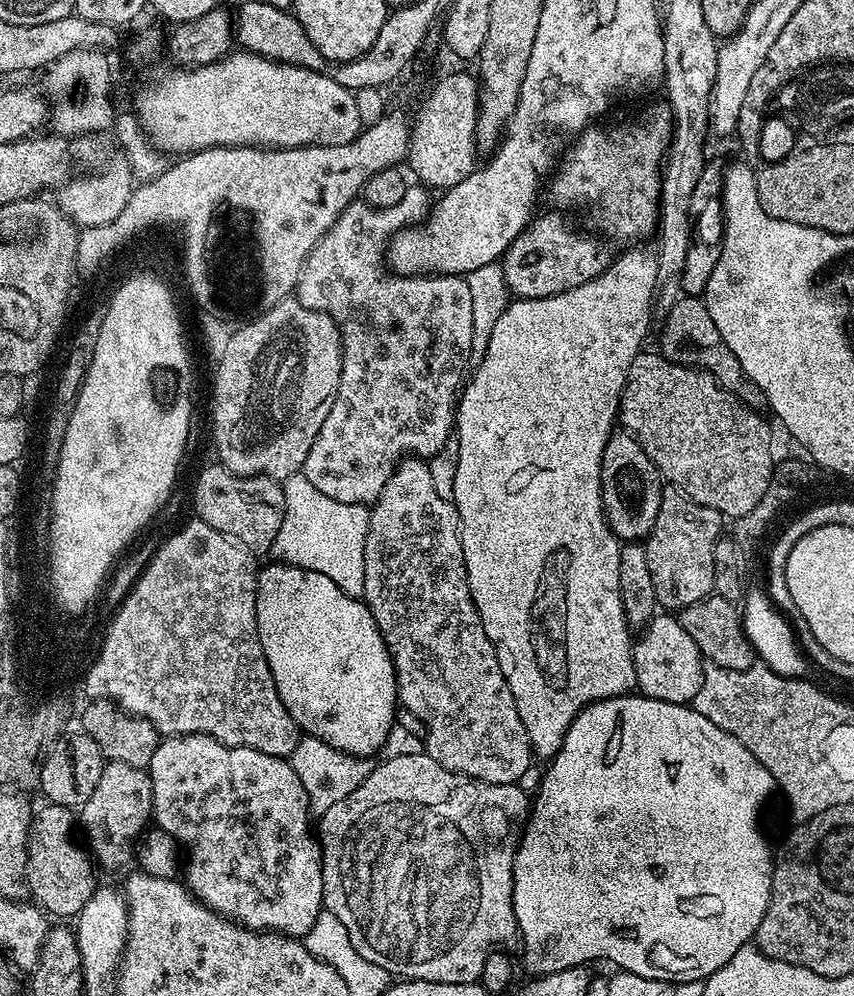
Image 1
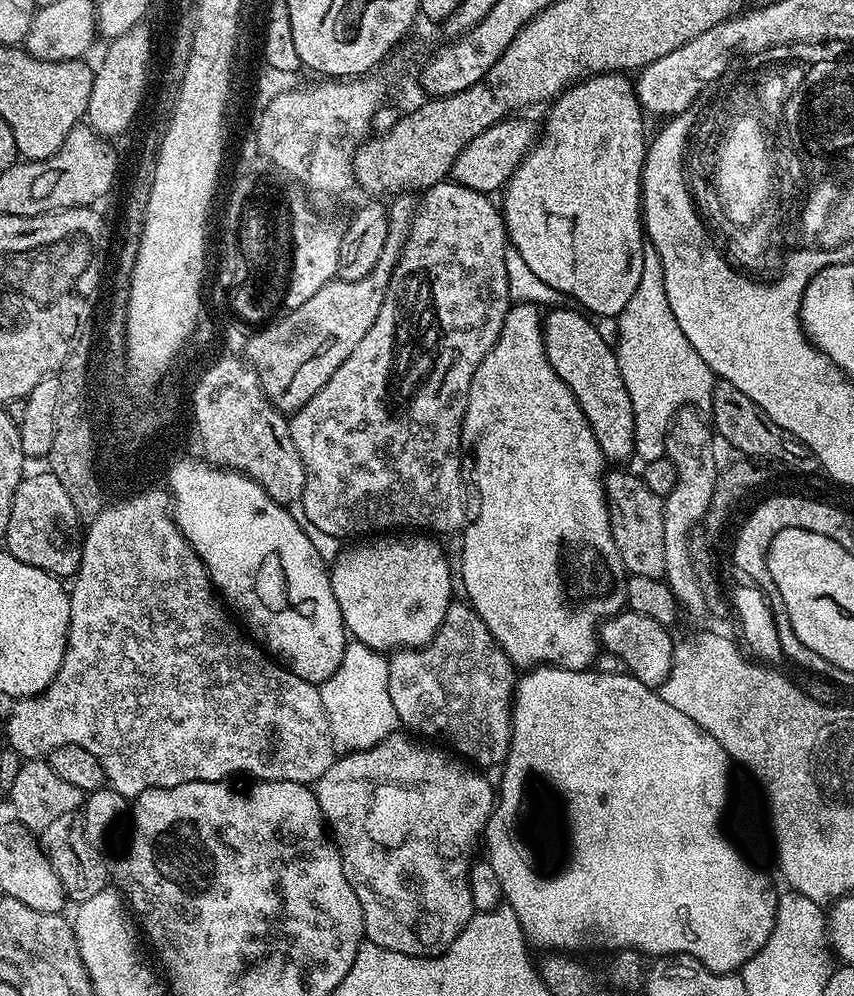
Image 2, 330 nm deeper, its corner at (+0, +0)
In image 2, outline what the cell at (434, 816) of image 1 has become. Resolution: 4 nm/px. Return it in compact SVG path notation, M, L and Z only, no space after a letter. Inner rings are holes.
M400 735L387 736L382 742L378 742L372 748L367 748L361 752L343 753L330 766L330 770L326 770L326 774L322 774L322 778L316 781L314 791L318 798L318 806L324 815L324 823L327 824L328 831L340 850L340 857L344 859L346 878L350 882L354 894L358 894L358 902L364 911L365 937L386 950L394 950L411 956L431 956L449 948L454 942L454 938L458 938L460 931L468 925L468 919L474 915L472 894L468 885L469 869L474 863L472 839L480 831L483 833L489 827L489 825L487 826L488 819L491 816L493 819L494 809L498 804L498 792L494 787L493 781L491 784L486 777L479 776L479 774L484 774L477 771L475 767L469 766L463 759L457 758L455 755L449 754L431 743L421 742L411 735Z

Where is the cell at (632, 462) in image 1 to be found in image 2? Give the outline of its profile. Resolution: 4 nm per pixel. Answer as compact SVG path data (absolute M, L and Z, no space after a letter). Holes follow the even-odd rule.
M553 307L549 311L552 313L543 317L546 358L550 366L554 366L558 378L562 378L574 394L578 406L582 406L582 414L586 414L590 430L594 430L594 438L605 461L628 462L624 460L632 460L635 450L634 408L622 380L613 345L602 340L595 323L583 311L564 307Z

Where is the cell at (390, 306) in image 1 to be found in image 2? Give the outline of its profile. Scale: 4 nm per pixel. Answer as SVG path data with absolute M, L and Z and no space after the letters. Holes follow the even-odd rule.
M441 182L423 189L422 195L418 200L416 217L413 218L412 225L410 226L408 241L404 244L402 254L394 266L394 274L390 278L390 286L386 290L386 298L382 302L382 310L378 310L378 318L374 318L374 326L370 326L370 330L366 330L366 338L362 338L362 342L358 342L358 346L354 346L354 350L350 350L350 358L346 358L342 362L342 366L338 366L338 370L334 370L334 374L330 374L330 382L326 382L326 386L322 386L322 390L318 390L318 394L314 394L314 398L310 398L310 402L306 402L306 406L302 406L296 412L291 413L288 421L290 438L294 438L294 446L298 446L298 454L302 458L302 466L306 470L306 486L304 487L304 493L299 498L298 504L299 507L303 508L306 518L310 518L310 522L314 522L314 526L318 526L318 530L323 530L325 534L330 534L337 538L345 538L344 536L364 538L369 534L384 534L389 530L423 530L428 534L440 534L436 532L456 534L465 527L466 521L470 516L470 508L468 512L468 504L464 501L464 480L460 477L460 448L462 449L462 441L464 439L464 415L466 414L468 391L470 390L470 382L474 378L474 370L478 370L482 358L486 358L486 354L494 346L494 342L498 342L498 338L502 334L502 322L506 322L506 314L510 307L508 283L506 282L506 250L510 247L510 241L508 231L504 228L504 217L501 209L497 205L495 208L492 205L492 200L493 197L491 195L478 190L470 190L466 186L455 182Z

